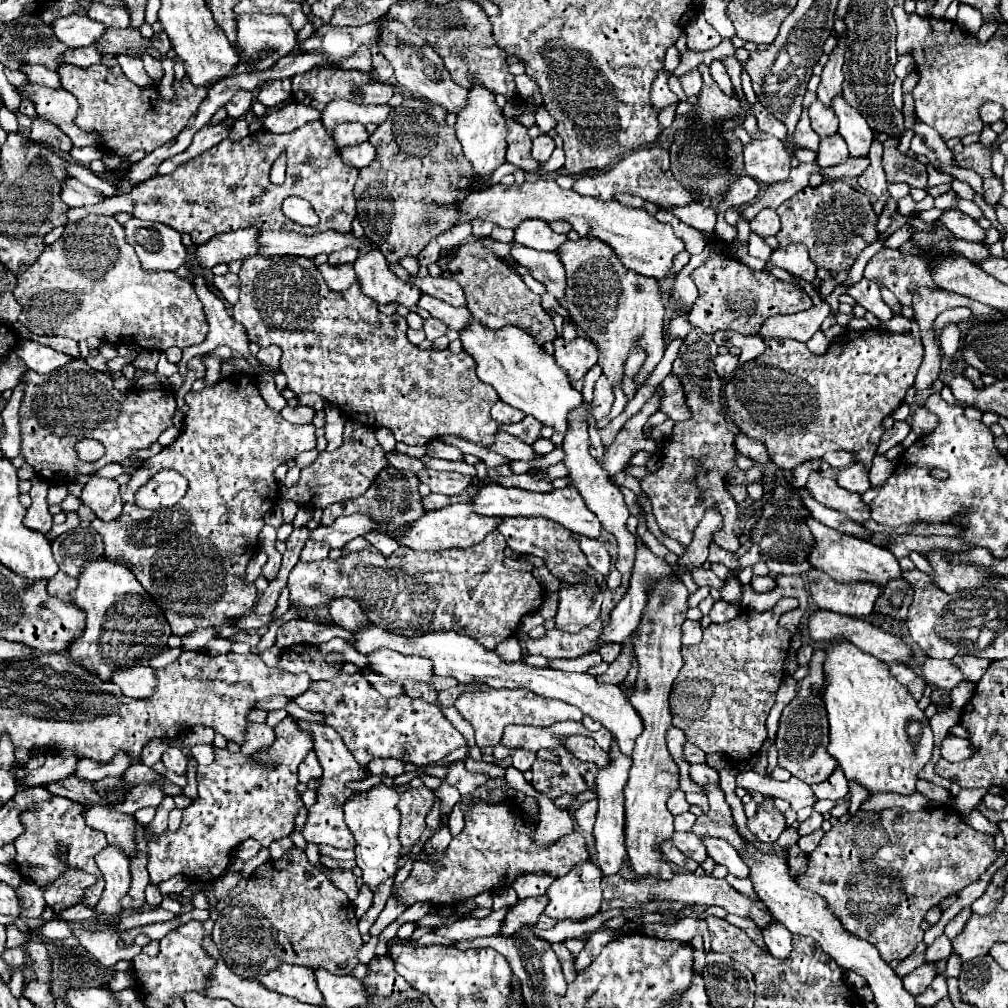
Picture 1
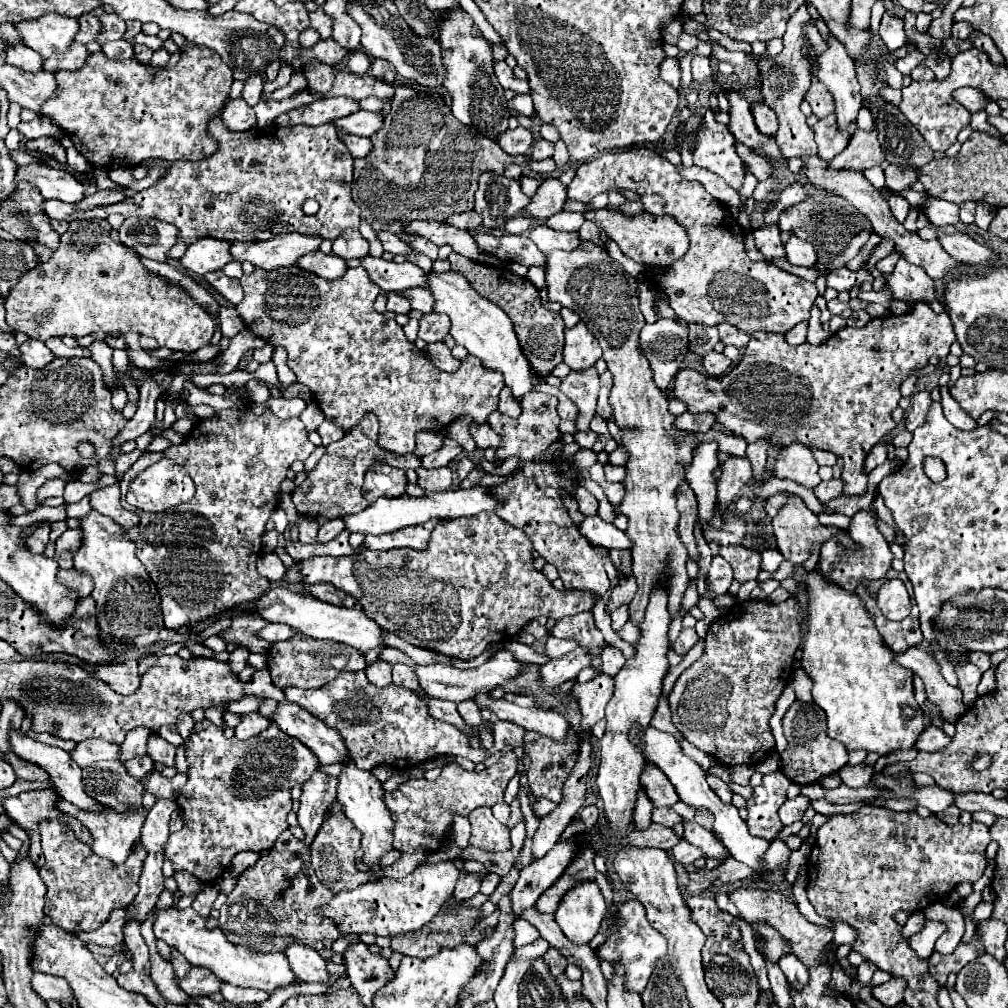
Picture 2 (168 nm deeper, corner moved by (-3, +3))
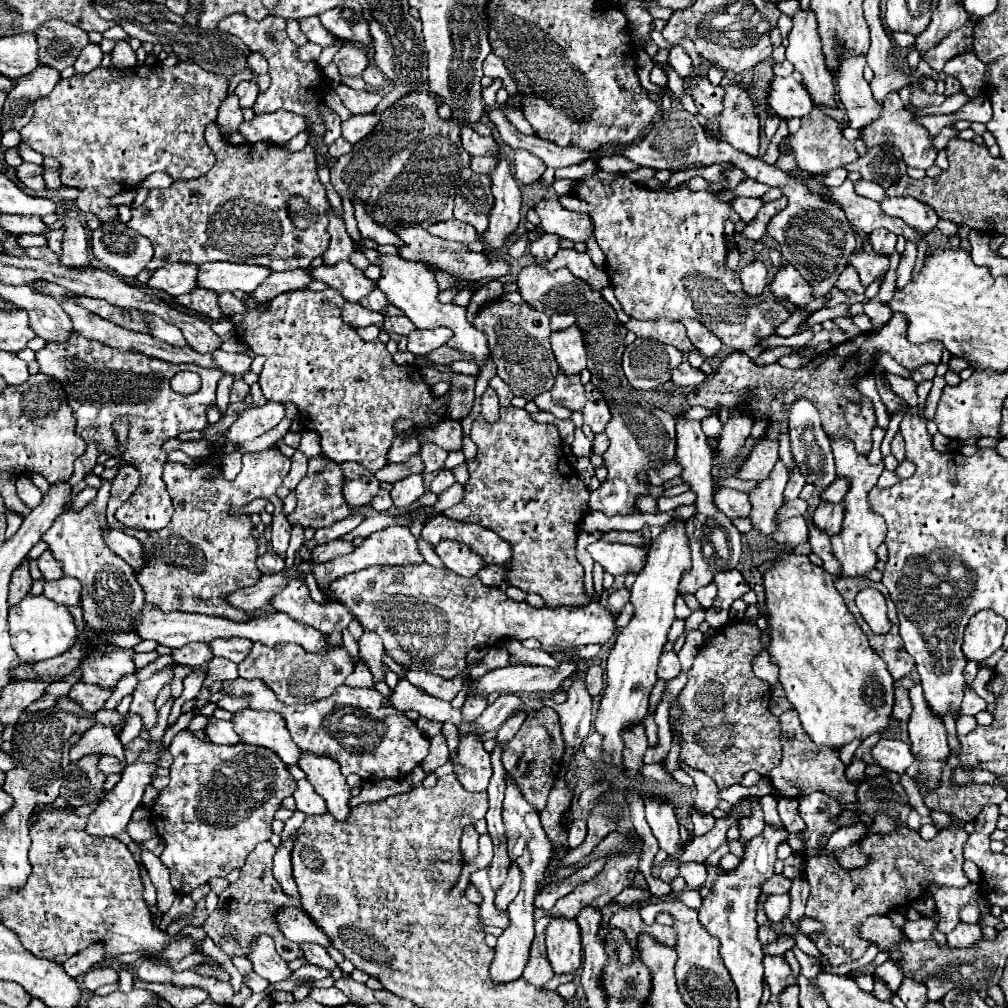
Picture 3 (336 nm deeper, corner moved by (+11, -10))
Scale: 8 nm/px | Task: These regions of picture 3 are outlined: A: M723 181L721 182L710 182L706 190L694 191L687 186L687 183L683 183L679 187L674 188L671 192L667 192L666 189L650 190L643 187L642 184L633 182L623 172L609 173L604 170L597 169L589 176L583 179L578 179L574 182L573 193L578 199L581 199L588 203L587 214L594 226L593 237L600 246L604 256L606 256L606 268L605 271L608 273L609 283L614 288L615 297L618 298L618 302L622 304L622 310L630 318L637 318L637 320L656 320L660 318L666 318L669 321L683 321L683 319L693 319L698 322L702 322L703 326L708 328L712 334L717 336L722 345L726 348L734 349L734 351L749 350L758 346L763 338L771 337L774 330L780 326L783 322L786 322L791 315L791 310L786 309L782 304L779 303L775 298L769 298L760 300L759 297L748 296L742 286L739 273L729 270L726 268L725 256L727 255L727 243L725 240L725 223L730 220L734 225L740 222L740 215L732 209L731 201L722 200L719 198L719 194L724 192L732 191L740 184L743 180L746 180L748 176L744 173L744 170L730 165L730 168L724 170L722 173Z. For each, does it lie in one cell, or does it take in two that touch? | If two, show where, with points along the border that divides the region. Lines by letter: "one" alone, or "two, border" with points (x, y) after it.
A: one

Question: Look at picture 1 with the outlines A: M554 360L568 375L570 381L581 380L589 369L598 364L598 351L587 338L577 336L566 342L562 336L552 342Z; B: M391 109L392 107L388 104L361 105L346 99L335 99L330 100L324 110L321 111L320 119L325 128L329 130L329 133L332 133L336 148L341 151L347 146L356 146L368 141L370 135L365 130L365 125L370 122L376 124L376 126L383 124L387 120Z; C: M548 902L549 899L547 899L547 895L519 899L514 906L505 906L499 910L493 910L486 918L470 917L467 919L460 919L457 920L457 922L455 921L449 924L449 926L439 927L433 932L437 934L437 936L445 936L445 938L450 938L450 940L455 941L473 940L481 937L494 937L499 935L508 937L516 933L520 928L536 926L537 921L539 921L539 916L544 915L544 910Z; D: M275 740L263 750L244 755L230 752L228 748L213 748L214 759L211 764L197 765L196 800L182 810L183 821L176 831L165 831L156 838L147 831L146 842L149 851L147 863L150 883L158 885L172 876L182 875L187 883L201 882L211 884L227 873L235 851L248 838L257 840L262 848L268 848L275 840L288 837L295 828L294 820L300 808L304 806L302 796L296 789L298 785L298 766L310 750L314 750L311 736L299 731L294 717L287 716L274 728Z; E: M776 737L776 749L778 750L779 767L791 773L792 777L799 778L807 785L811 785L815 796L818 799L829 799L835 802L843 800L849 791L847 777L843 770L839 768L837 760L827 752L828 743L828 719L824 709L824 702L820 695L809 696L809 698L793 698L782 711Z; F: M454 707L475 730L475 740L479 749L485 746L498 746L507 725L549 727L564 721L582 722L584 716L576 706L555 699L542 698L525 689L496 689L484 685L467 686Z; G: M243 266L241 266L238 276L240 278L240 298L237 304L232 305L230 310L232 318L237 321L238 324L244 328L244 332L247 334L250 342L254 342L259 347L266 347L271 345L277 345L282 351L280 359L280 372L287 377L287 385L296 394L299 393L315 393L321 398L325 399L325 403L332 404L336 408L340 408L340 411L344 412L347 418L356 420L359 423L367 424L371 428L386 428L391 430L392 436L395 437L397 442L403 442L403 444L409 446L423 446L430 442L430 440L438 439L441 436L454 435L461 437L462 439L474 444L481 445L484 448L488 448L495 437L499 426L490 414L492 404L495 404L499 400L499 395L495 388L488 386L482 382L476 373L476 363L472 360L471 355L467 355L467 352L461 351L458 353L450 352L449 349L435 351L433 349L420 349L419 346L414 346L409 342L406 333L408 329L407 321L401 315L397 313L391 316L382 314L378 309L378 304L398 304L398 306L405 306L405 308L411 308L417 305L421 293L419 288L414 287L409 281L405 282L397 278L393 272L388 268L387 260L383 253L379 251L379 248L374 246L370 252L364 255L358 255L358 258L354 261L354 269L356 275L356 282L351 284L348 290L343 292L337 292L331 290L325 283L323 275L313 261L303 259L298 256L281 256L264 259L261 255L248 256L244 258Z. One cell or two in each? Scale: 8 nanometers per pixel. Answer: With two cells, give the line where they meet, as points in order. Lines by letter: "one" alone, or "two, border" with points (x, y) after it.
A: one
B: two, border (364, 125), (358, 121), (343, 122), (332, 132)
C: two, border (514, 906), (505, 915), (505, 920), (500, 927), (501, 934)
D: one
E: two, border (837, 766), (826, 779), (811, 785)
F: one
G: two, border (356, 281), (359, 283), (362, 291), (378, 303)

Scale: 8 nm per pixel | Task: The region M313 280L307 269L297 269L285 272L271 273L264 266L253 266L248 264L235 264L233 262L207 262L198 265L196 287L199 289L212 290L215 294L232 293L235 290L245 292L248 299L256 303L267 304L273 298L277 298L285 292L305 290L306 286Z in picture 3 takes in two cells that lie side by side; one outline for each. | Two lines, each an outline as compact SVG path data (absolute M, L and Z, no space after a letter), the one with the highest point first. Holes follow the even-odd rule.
M207 262L198 265L196 287L212 290L215 294L241 290L246 295L256 290L271 271L264 266L235 264L233 262Z
M307 269L274 272L264 279L262 284L256 287L256 290L247 294L247 298L265 305L285 292L305 290L312 280Z

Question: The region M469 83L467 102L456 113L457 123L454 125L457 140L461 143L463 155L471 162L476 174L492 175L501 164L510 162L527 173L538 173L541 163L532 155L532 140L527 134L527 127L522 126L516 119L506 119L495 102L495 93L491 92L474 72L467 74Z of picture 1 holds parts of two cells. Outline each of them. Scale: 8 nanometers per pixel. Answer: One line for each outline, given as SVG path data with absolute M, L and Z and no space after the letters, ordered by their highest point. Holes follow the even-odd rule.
M474 72L467 74L469 83L467 102L456 113L457 123L454 125L457 140L461 143L463 155L471 162L476 174L492 175L493 171L506 162L507 154L507 123L502 108L495 102L495 93L491 92Z
M506 119L507 123L507 154L506 162L518 166L527 173L538 173L541 163L532 155L532 140L527 134L527 127L522 126L516 119Z

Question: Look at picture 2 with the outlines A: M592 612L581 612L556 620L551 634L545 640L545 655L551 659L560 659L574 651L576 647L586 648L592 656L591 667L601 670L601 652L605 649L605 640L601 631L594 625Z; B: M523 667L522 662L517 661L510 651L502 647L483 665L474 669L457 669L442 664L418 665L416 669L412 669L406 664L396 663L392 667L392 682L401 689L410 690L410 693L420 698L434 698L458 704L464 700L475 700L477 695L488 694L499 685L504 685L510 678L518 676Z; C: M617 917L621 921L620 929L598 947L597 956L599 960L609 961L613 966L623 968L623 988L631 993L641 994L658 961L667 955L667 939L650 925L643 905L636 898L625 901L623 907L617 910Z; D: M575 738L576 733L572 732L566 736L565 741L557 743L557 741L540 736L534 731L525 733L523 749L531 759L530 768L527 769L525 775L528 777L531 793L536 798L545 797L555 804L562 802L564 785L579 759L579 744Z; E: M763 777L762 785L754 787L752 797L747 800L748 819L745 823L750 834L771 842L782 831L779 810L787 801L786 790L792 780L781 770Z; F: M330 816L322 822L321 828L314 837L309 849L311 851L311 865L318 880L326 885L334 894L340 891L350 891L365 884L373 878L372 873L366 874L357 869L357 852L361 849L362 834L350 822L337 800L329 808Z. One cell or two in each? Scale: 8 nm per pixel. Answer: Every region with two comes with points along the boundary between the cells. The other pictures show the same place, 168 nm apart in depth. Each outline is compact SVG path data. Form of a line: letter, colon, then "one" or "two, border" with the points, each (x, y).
A: two, border (551, 634), (573, 639), (579, 645)
B: two, border (415, 669), (417, 681), (429, 697)
C: one
D: one
E: one
F: one

